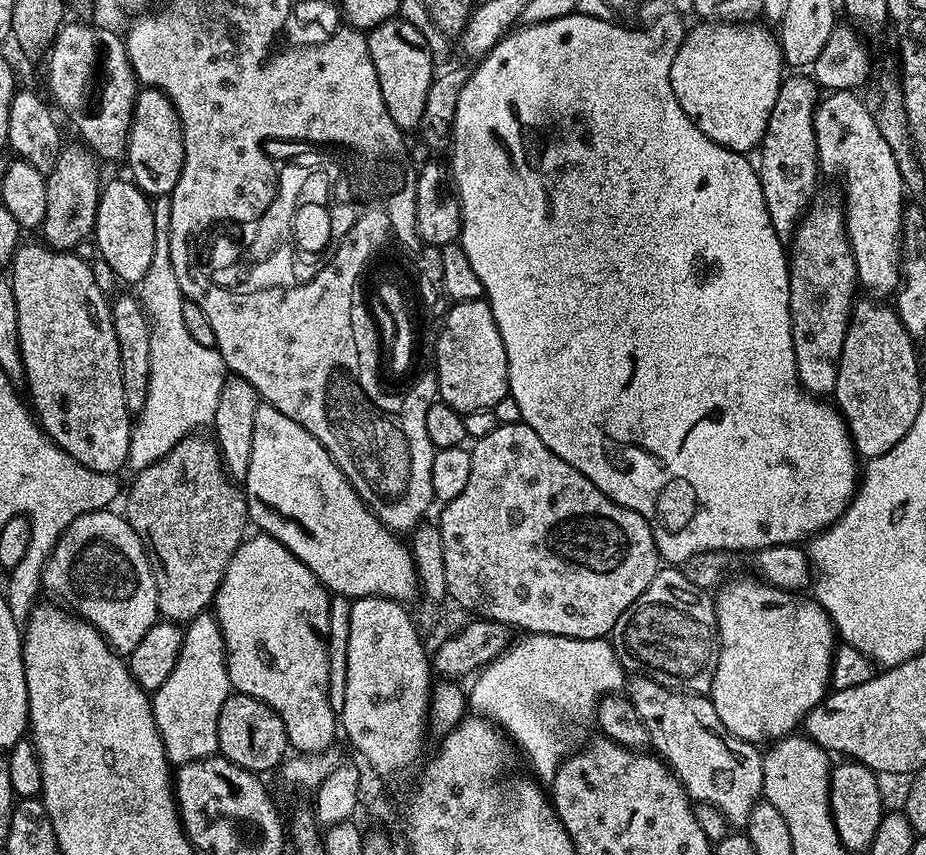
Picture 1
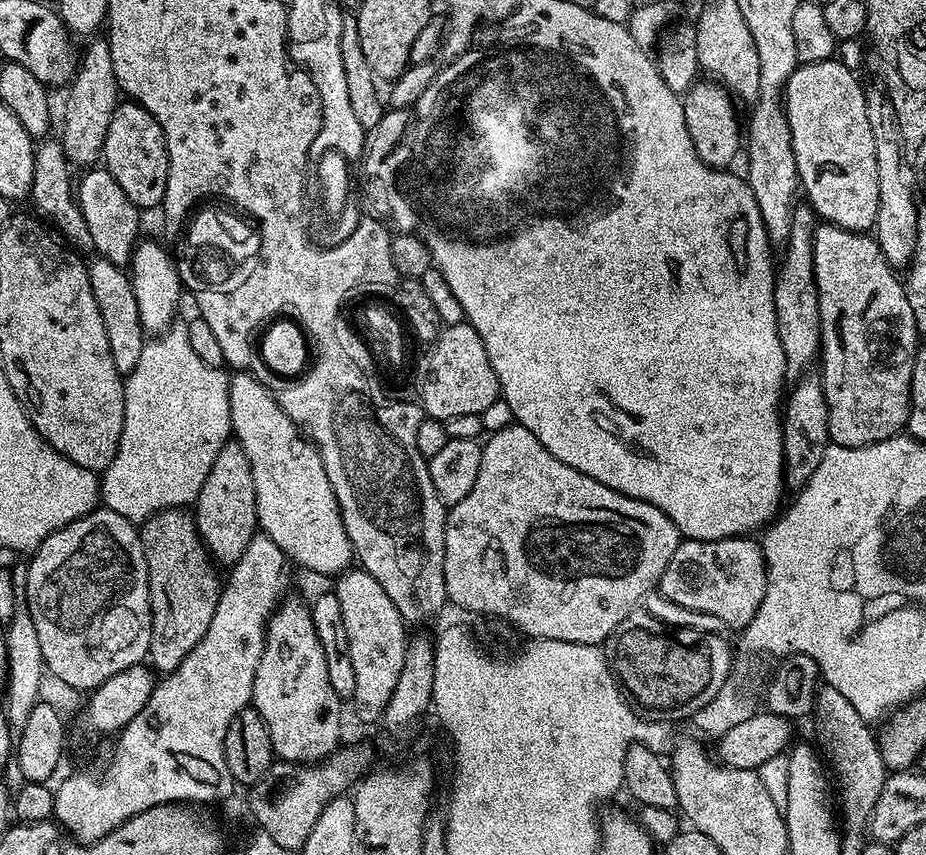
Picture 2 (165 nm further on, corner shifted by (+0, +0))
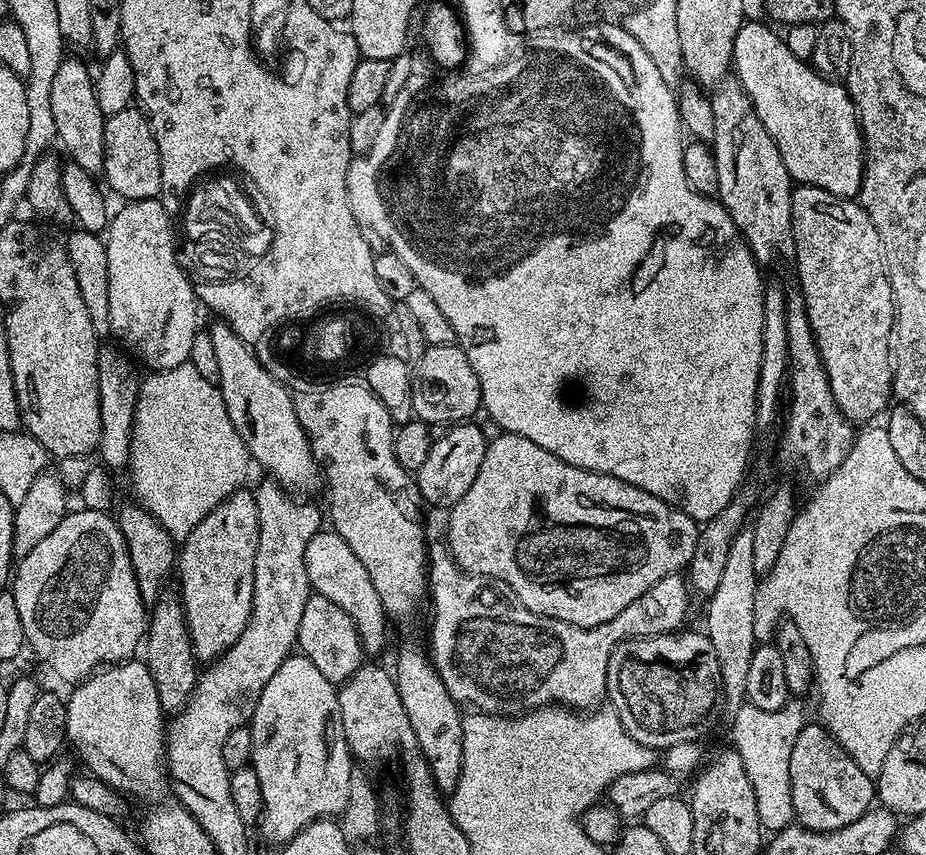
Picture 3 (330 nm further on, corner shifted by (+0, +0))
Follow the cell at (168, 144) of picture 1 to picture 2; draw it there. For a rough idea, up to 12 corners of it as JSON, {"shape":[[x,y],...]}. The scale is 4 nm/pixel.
{"shape":[[117,104],[102,164],[137,208],[163,205],[162,126]]}

